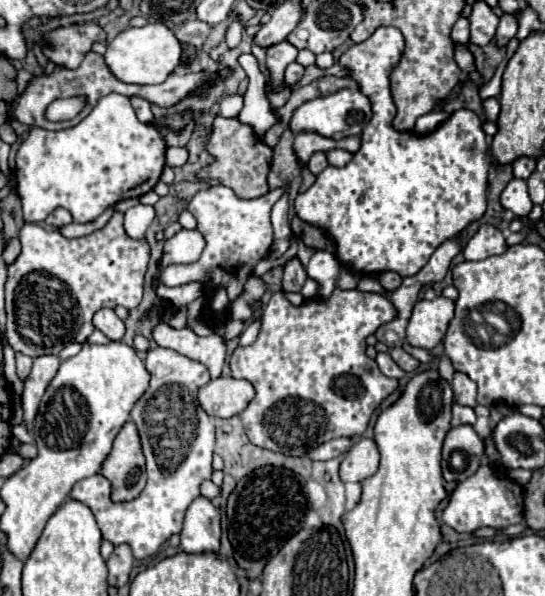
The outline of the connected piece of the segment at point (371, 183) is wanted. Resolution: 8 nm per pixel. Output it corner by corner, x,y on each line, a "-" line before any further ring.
380,26
380,28
376,28
376,32
374,32
368,40
364,40
364,42
360,42
360,44
352,44
352,46
340,56
338,62
340,62
340,66
346,70
346,76
350,76
352,80
356,80
358,86
360,86
360,90
362,90
362,94
366,94
366,96
370,98
374,116
372,116
372,120
364,126
364,130
362,130
362,134
360,134
362,144
360,144
360,150
354,154
354,158
352,158
346,166
342,166
342,168
328,166
322,174
318,174
314,186
310,186
304,194
298,194
298,198
294,200
294,212
296,212
304,222
310,222
310,224
316,224
316,226
324,228
324,230
334,238
334,242
336,242
336,258
338,258
340,262
346,262
348,266
352,266
352,268
358,270
358,272
394,270
394,272
398,272
402,278
406,278
406,276
418,274
418,272
422,270
422,266
426,266
426,262
430,260
430,256
434,254
434,250
436,250
442,242
446,242
446,240
450,240
450,238
456,238
460,232
466,230
468,224
472,224
474,220
480,220
480,218
484,216
484,212
486,212
486,186
488,186
488,180
486,180
486,178
488,178
488,170
490,170
490,166
492,166
492,158
490,158
490,154
488,154
486,134
484,134
482,128
480,128
482,122
480,122
480,118
476,116
476,112
472,112
472,110
456,110
454,114
448,116
446,122
442,122
436,130
432,130
432,132
428,132
428,134
398,132
398,130
392,128
390,74
392,74
394,66
398,66
398,62
400,62
400,58
402,58
402,52
404,52
404,36
402,36
402,32
400,32
398,28
394,28
394,26

